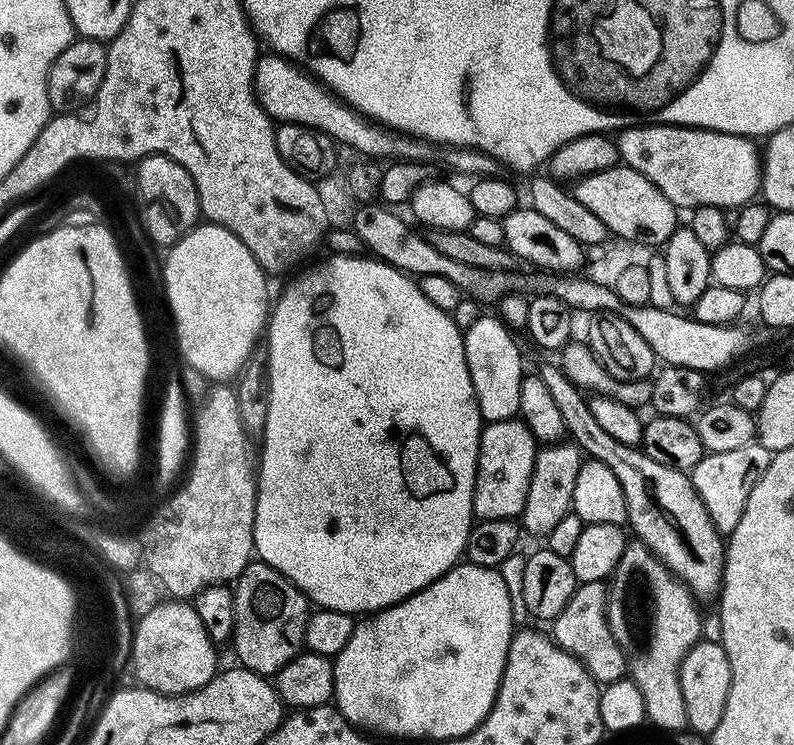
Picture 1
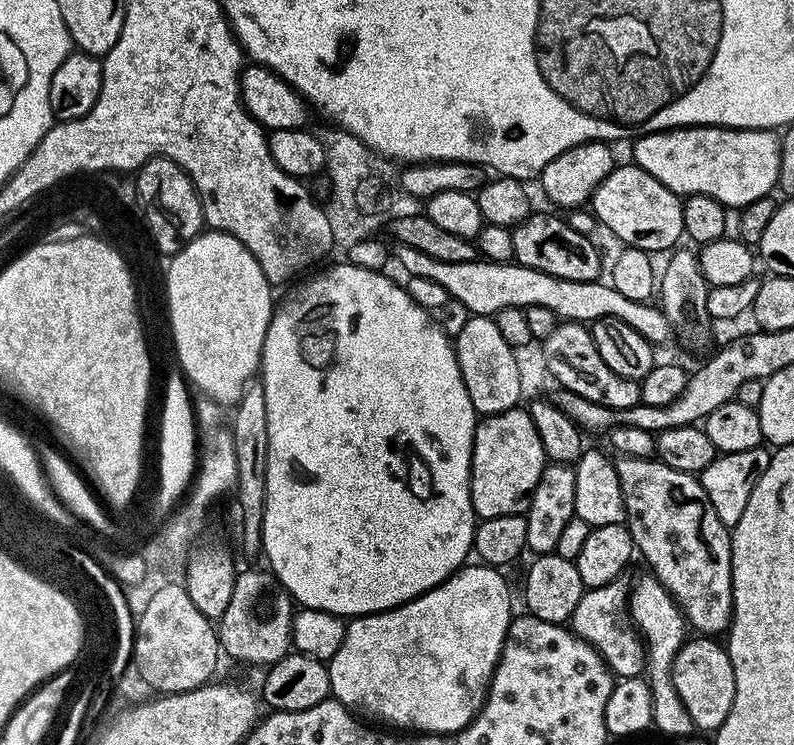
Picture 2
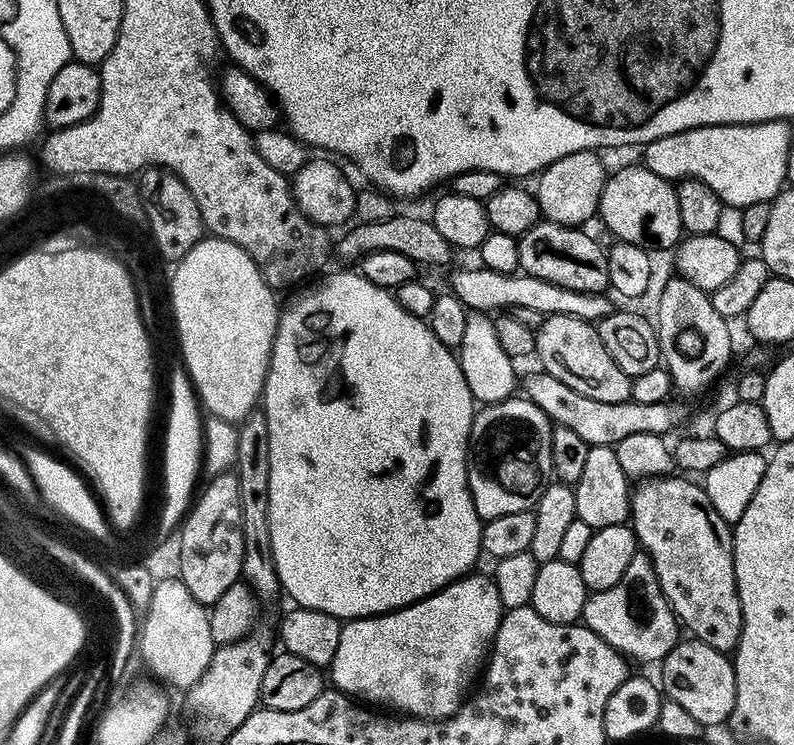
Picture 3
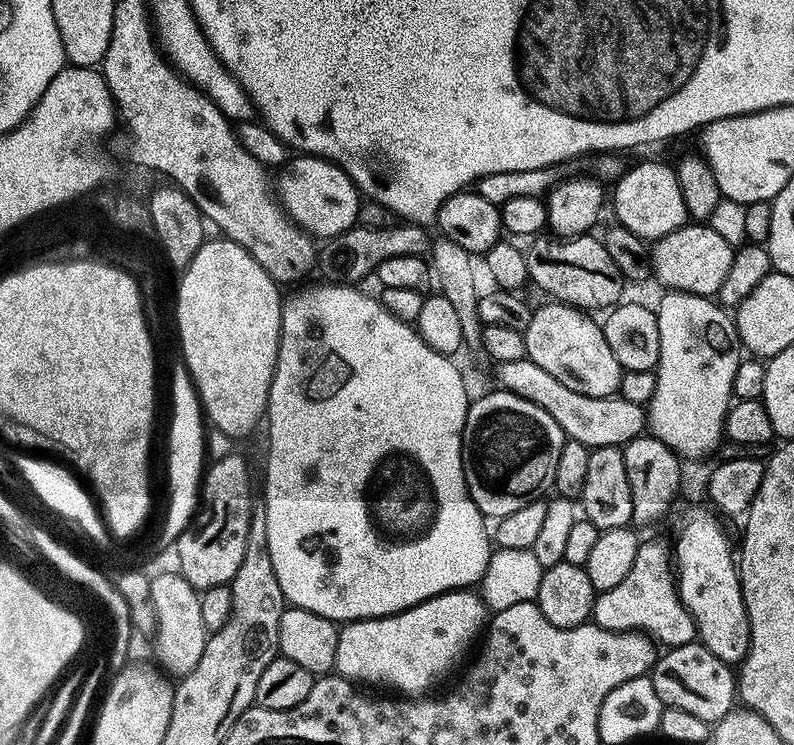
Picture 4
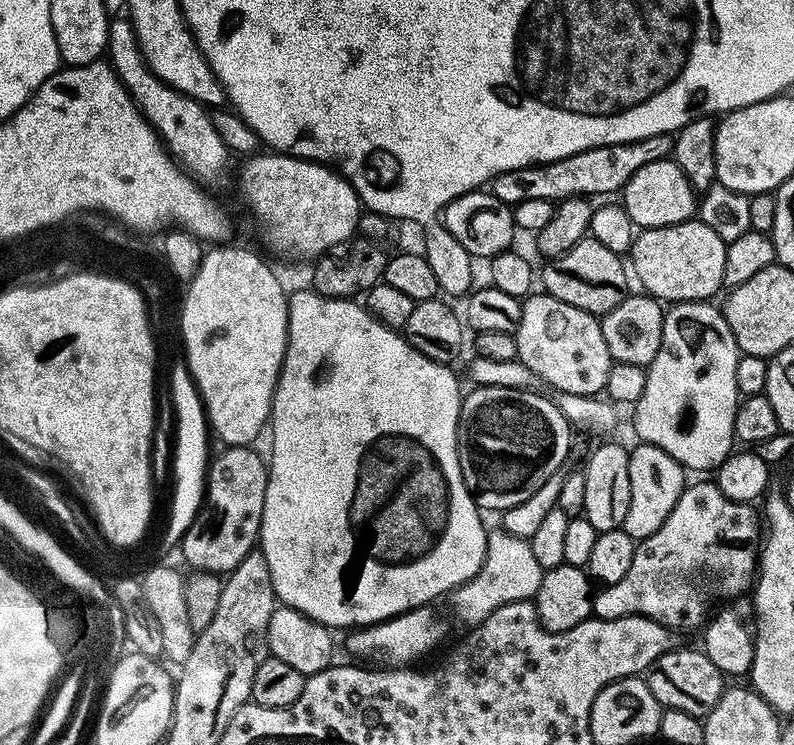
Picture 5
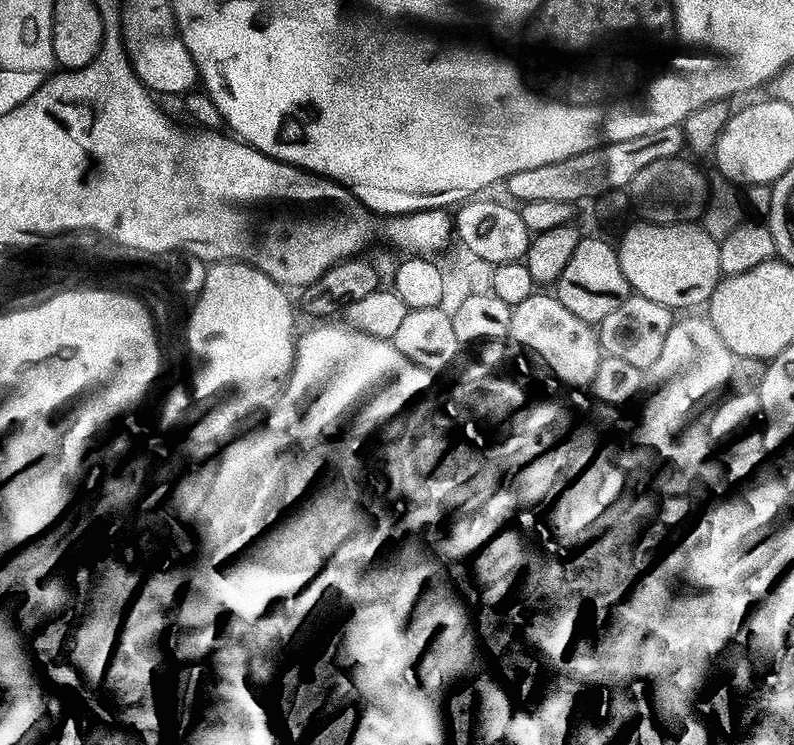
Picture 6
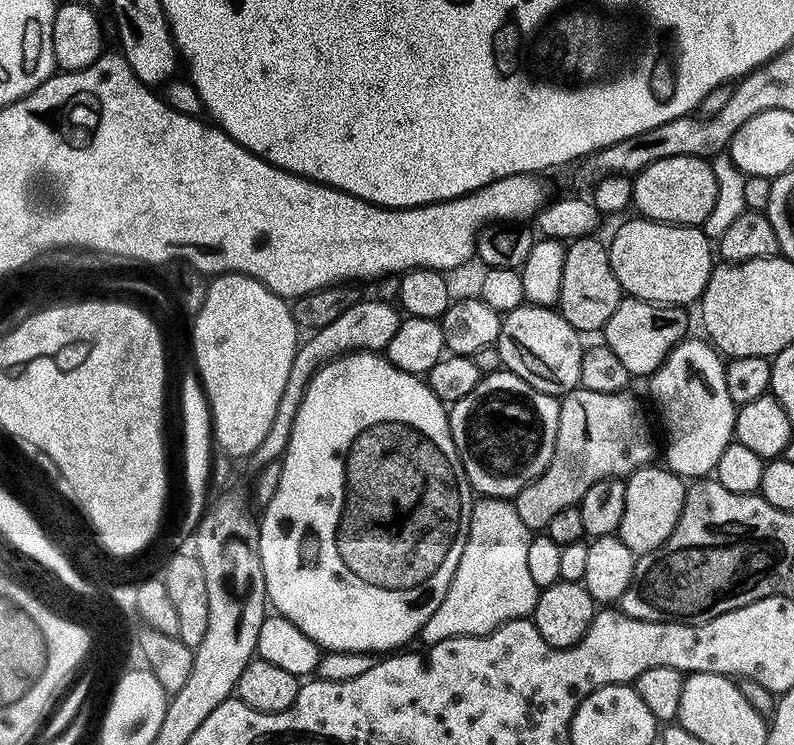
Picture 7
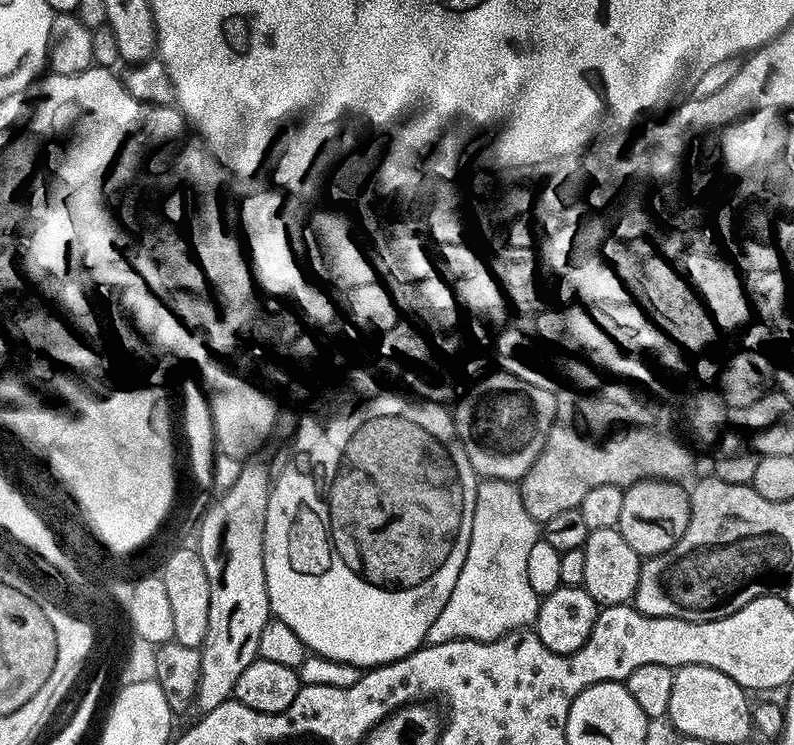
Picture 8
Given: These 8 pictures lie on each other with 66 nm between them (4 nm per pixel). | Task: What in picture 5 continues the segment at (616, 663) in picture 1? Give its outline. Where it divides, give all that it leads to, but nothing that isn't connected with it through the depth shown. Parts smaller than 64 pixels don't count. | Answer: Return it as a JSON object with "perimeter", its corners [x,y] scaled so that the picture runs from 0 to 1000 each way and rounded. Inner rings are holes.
{"perimeter":[[[895,643],[887,644],[883,650],[868,648],[854,668],[849,685],[844,685],[839,701],[834,701],[834,706],[824,717],[819,717],[819,722],[802,729],[798,754],[793,754],[793,765],[788,765],[783,781],[757,788],[747,799],[746,827],[752,832],[812,827],[848,846],[874,842],[887,821],[887,795],[882,791],[880,779],[906,765],[907,741],[914,750],[932,757],[942,734],[958,723],[960,703],[955,697],[953,683],[951,687],[947,682],[951,681],[946,675],[928,677],[926,671],[916,671]]]}

